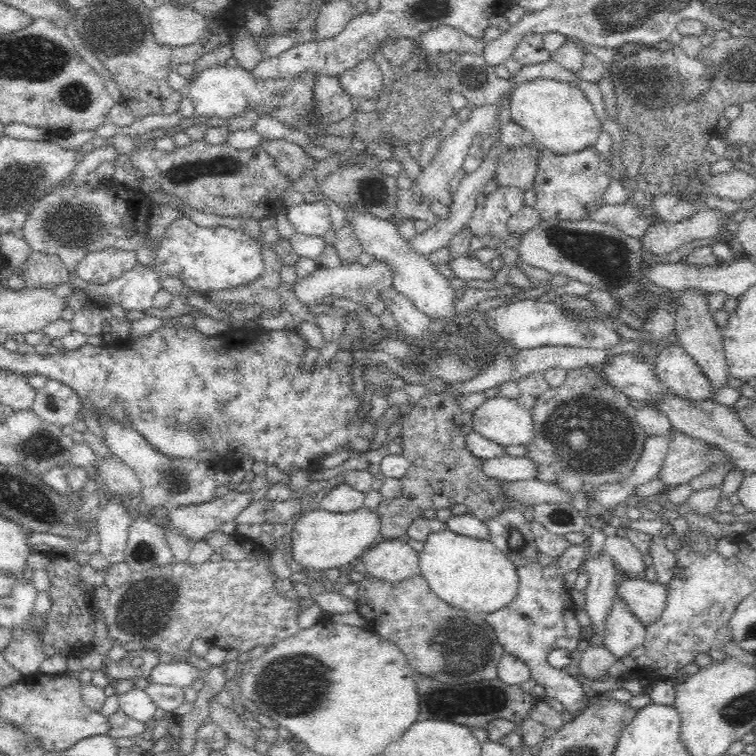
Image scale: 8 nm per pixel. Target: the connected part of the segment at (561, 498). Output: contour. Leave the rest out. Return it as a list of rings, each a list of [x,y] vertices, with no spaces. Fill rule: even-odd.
[[[518,480],[518,482],[508,482],[504,484],[504,495],[522,503],[524,506],[536,504],[572,504],[575,497],[564,491],[560,491],[558,487],[543,481]]]

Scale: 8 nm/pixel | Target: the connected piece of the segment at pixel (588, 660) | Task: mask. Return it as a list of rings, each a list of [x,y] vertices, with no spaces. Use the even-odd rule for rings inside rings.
[[[592,643],[582,652],[579,667],[583,682],[607,677],[607,670],[616,661],[615,656],[602,643]]]

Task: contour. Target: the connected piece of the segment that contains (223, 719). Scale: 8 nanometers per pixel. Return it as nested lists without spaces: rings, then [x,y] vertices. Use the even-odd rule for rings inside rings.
[[[218,697],[210,699],[210,716],[208,721],[214,723],[224,732],[225,736],[234,740],[240,741],[244,746],[255,750],[255,742],[257,733],[251,728],[246,727],[242,722],[242,717],[227,707],[224,707]]]

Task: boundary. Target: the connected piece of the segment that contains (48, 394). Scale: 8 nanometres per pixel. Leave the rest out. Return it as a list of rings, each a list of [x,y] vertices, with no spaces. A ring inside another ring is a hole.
[[[48,379],[41,389],[35,389],[30,411],[44,422],[63,427],[76,422],[81,406],[80,397],[69,386]]]

